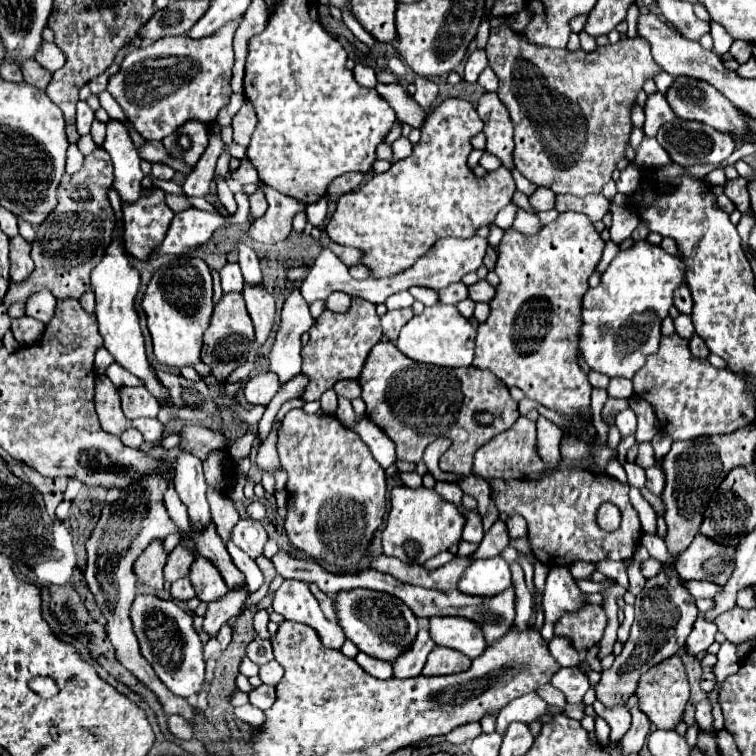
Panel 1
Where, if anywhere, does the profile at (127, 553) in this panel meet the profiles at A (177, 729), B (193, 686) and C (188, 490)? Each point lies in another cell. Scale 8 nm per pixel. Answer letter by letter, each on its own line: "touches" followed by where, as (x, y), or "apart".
A: touches (181, 717)
B: touches (145, 658)
C: touches (177, 457)

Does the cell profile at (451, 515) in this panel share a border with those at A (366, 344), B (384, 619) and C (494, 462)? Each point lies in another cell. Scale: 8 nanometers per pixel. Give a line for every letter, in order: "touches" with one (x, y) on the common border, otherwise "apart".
A: apart
B: apart
C: apart

